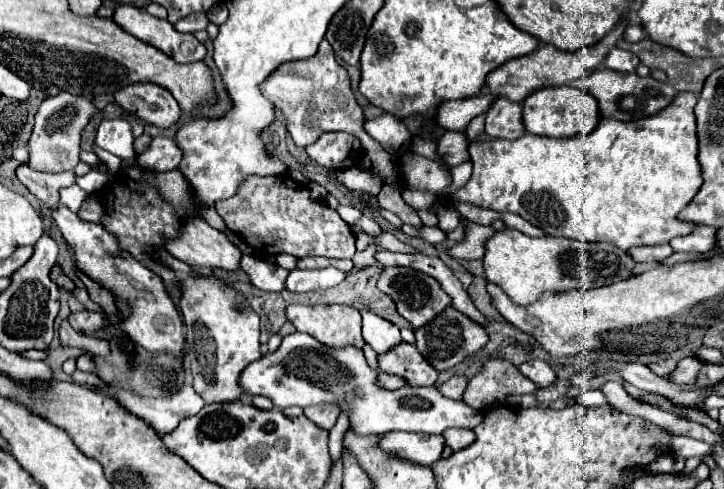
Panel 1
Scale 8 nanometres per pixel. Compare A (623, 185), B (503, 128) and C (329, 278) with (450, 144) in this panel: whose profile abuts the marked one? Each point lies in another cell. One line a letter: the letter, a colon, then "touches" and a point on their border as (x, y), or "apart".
A: touches (467, 150)
B: apart
C: apart

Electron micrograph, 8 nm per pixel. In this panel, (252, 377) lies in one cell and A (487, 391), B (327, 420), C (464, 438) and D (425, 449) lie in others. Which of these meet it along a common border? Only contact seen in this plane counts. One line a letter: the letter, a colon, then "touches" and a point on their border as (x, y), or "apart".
A: touches (467, 404)
B: touches (326, 404)
C: touches (457, 427)
D: touches (410, 431)

